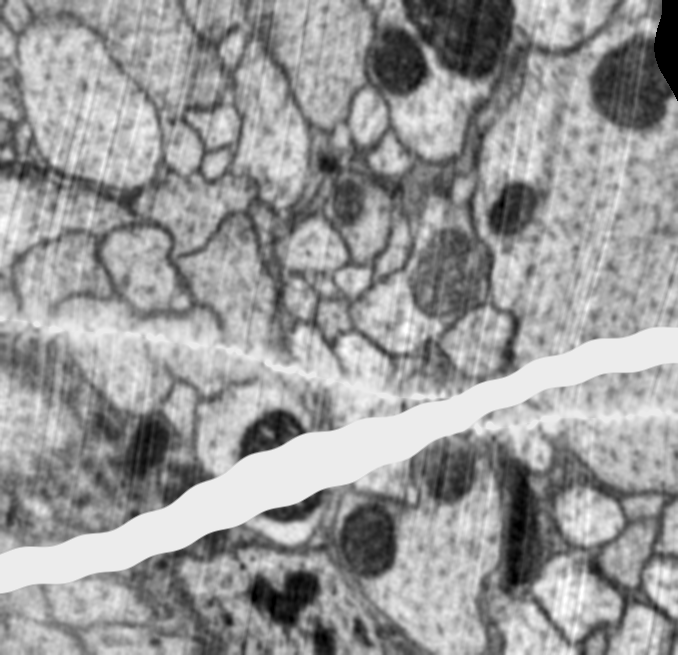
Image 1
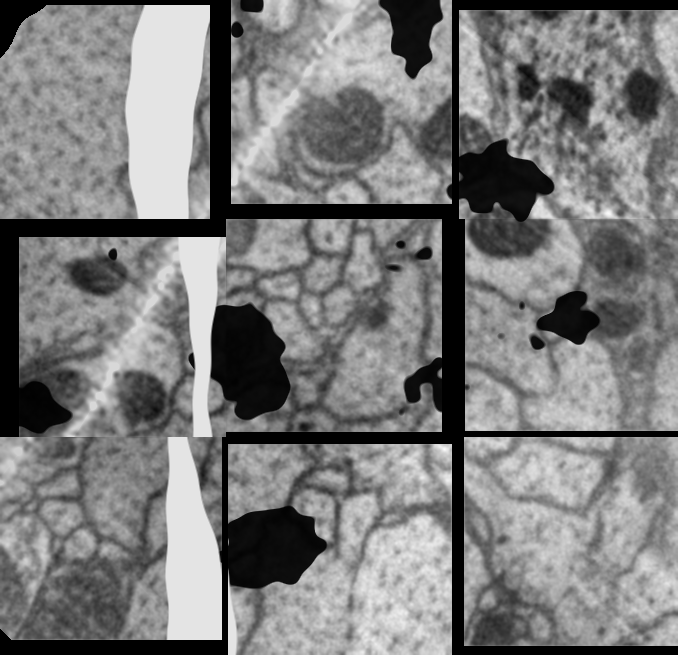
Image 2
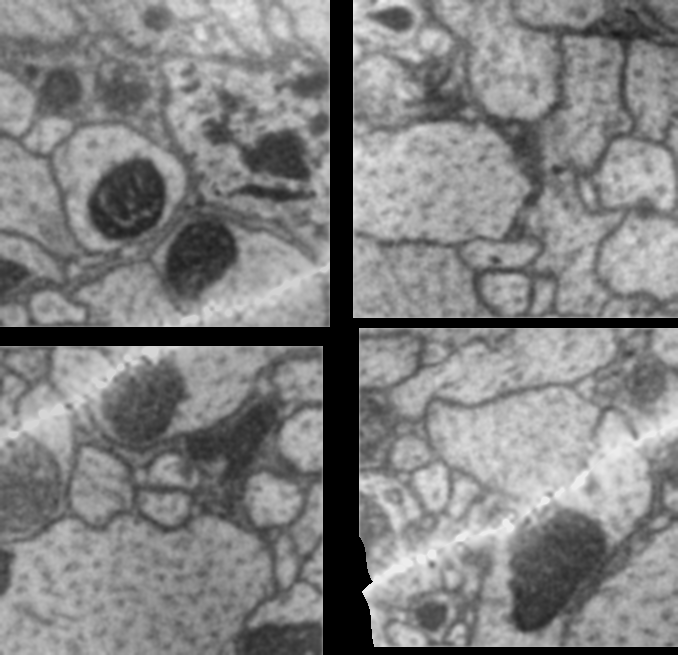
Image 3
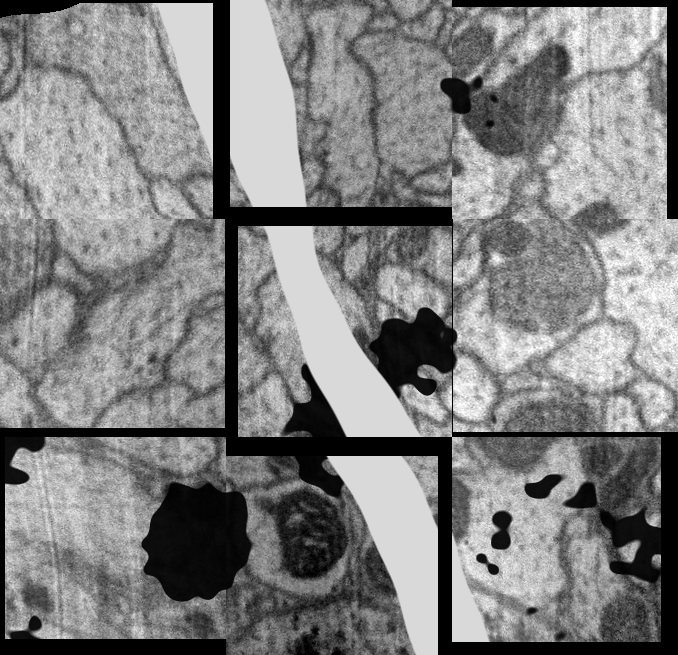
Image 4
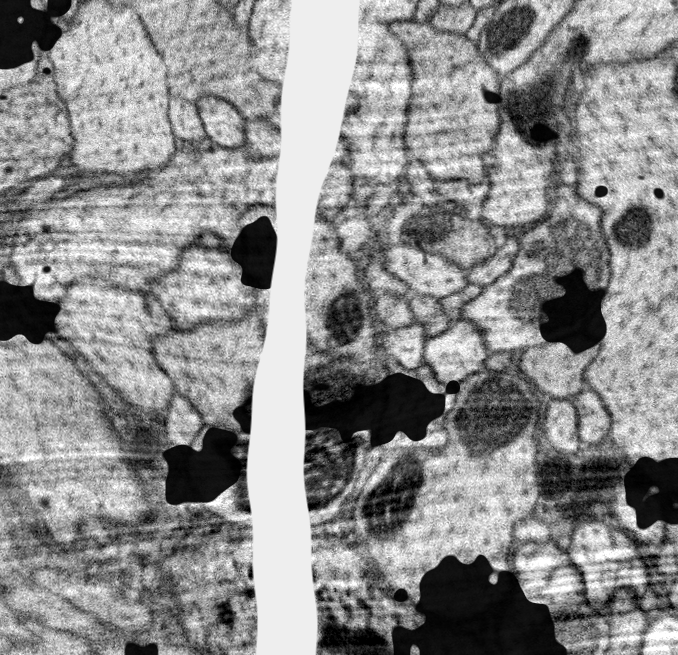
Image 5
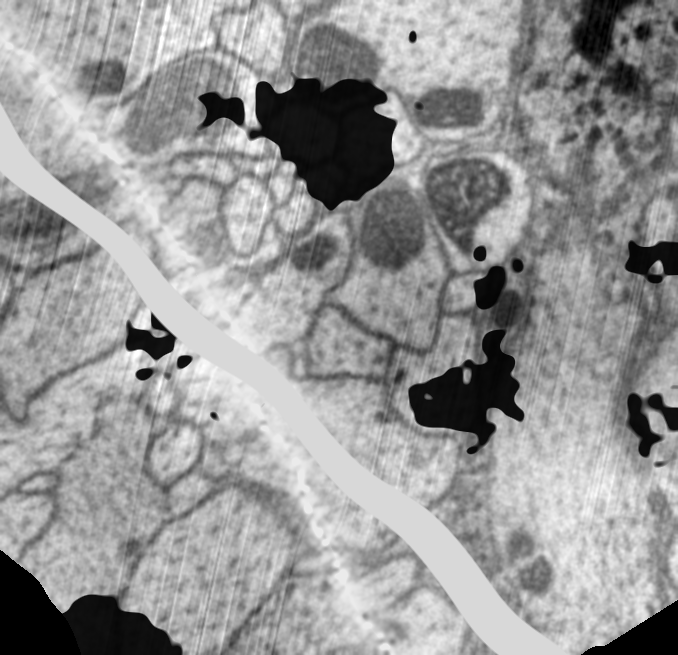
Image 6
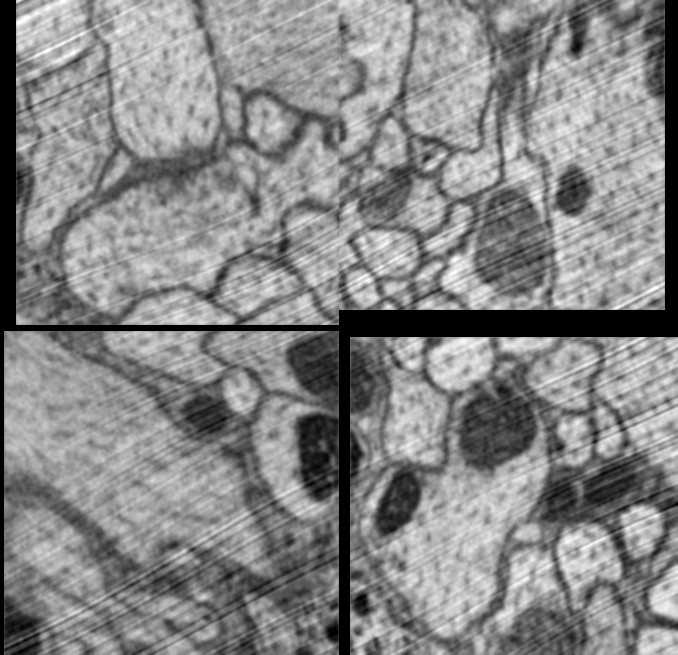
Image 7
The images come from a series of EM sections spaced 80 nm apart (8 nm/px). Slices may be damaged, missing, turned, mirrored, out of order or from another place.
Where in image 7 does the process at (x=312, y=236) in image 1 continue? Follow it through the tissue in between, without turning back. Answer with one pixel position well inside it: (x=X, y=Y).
(x=395, y=254)

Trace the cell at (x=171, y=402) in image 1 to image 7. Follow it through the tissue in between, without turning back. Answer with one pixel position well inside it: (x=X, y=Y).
(x=242, y=390)

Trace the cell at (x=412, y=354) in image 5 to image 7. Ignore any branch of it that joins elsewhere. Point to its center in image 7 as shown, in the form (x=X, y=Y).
(x=410, y=348)

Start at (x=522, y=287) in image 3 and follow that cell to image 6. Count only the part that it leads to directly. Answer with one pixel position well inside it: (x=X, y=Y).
(x=174, y=450)

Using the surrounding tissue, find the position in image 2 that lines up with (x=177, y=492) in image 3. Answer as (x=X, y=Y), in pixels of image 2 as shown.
(x=246, y=91)

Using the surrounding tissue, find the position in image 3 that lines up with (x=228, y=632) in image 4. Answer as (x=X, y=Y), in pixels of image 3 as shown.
(x=158, y=77)

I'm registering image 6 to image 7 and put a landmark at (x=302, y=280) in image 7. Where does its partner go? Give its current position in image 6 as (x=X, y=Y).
(x=310, y=305)

